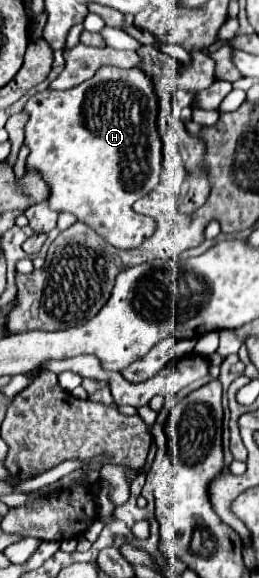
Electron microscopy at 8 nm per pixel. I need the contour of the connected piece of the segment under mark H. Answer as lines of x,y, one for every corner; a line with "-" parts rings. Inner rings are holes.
101,66
91,80
85,80
83,84
79,84
75,88
69,88
69,90
43,90
43,92
33,94
25,104
25,112
29,116
29,120
27,120
27,124
23,128
25,130
25,146
29,148
29,156
25,160
25,170
41,174
43,182
49,188
49,196
47,196
49,208
55,210
55,212
75,214
79,222
87,224
91,230
95,230
99,236
103,236
109,244
113,244
117,248
137,248
137,246
141,246
141,242
153,234
155,222
151,218
147,218
147,216
137,216
131,210
131,204
135,200
147,196
157,186
159,174
163,170
163,140
161,140
161,134
159,134
159,128
157,128
159,102
157,102
157,94
155,94
151,76
147,72
143,72
141,68
125,70
125,68
117,68
117,66

